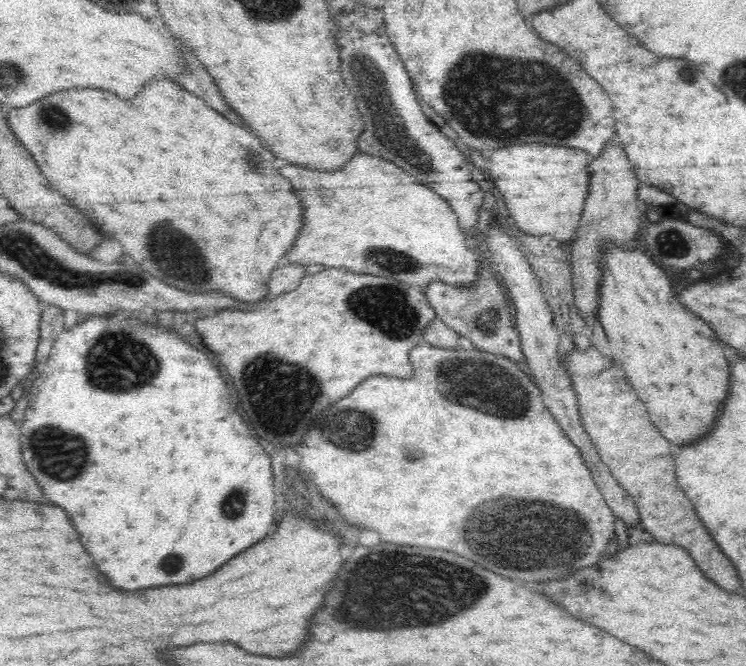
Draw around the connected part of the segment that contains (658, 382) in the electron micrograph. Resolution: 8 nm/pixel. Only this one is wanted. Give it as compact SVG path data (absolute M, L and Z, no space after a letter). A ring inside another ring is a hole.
M608 243L603 248L603 253L604 258L599 260L602 274L597 302L597 320L605 330L613 358L624 368L630 384L648 406L652 424L662 430L664 438L668 438L672 444L690 444L712 428L718 408L722 406L722 400L728 394L730 364L726 360L726 354L714 330L678 301L677 295L670 287L670 279L666 272L660 265L654 263L650 256L628 245L612 243ZM650 318L656 318L656 324L652 324Z

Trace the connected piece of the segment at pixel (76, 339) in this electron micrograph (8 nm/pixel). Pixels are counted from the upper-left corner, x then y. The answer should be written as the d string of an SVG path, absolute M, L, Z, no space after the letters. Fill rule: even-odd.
M119 312L111 315L93 315L81 318L72 330L65 330L58 336L39 371L39 376L32 382L25 417L20 423L22 458L28 471L36 477L36 481L40 472L48 476L62 472L62 476L56 476L58 480L76 482L74 486L68 486L68 488L50 486L50 488L40 489L46 492L44 496L52 496L50 500L68 512L68 516L74 520L76 532L80 534L80 542L84 544L88 554L92 554L96 566L106 574L106 578L114 586L122 590L186 584L186 582L204 578L216 568L220 568L224 562L240 554L238 550L246 550L252 544L260 542L268 534L274 522L276 495L271 457L254 439L248 424L236 412L236 404L232 400L230 388L224 382L220 370L214 366L214 362L210 362L208 356L192 346L192 343L180 336L180 333L172 327L165 327L163 324L154 326L138 318L132 318L131 315L120 315Z

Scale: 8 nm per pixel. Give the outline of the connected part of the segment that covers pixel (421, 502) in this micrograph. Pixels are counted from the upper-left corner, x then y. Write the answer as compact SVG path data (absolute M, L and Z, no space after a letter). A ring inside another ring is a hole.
M420 344L414 348L416 350L410 350L410 354L408 354L410 363L416 370L412 378L408 378L408 380L388 378L388 376L368 378L348 398L340 400L336 406L332 406L318 418L314 428L310 428L306 432L306 438L303 438L298 446L293 447L301 457L297 466L298 470L308 474L315 484L317 492L328 498L334 506L338 506L350 524L358 524L362 528L376 530L384 542L392 542L392 544L400 544L400 546L406 544L406 546L450 550L450 552L456 552L464 558L478 562L480 566L484 566L496 574L502 574L508 578L518 578L524 582L562 580L562 578L570 576L574 570L596 566L602 560L608 544L612 540L616 540L614 513L611 508L608 508L604 495L602 495L600 487L596 485L592 471L586 466L584 458L580 458L578 447L564 433L560 423L544 404L543 392L536 386L526 368L506 357L498 357L494 353L480 351L476 348L473 350L446 349L428 344ZM356 414L362 418L362 430L343 428L344 423L348 423L348 418L356 418ZM343 445L348 445L346 450ZM536 512L544 512L538 522L536 522Z

